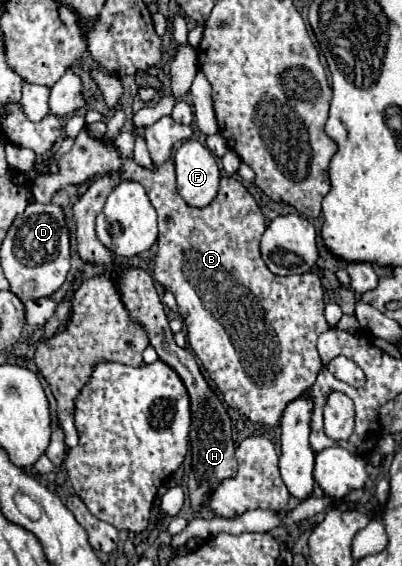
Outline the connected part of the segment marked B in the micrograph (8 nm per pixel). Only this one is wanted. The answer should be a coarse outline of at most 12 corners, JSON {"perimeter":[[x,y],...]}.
{"perimeter":[[81,129],[39,203],[119,171],[159,215],[153,276],[229,407],[273,427],[321,371],[311,271],[275,277],[265,215],[203,209]]}

